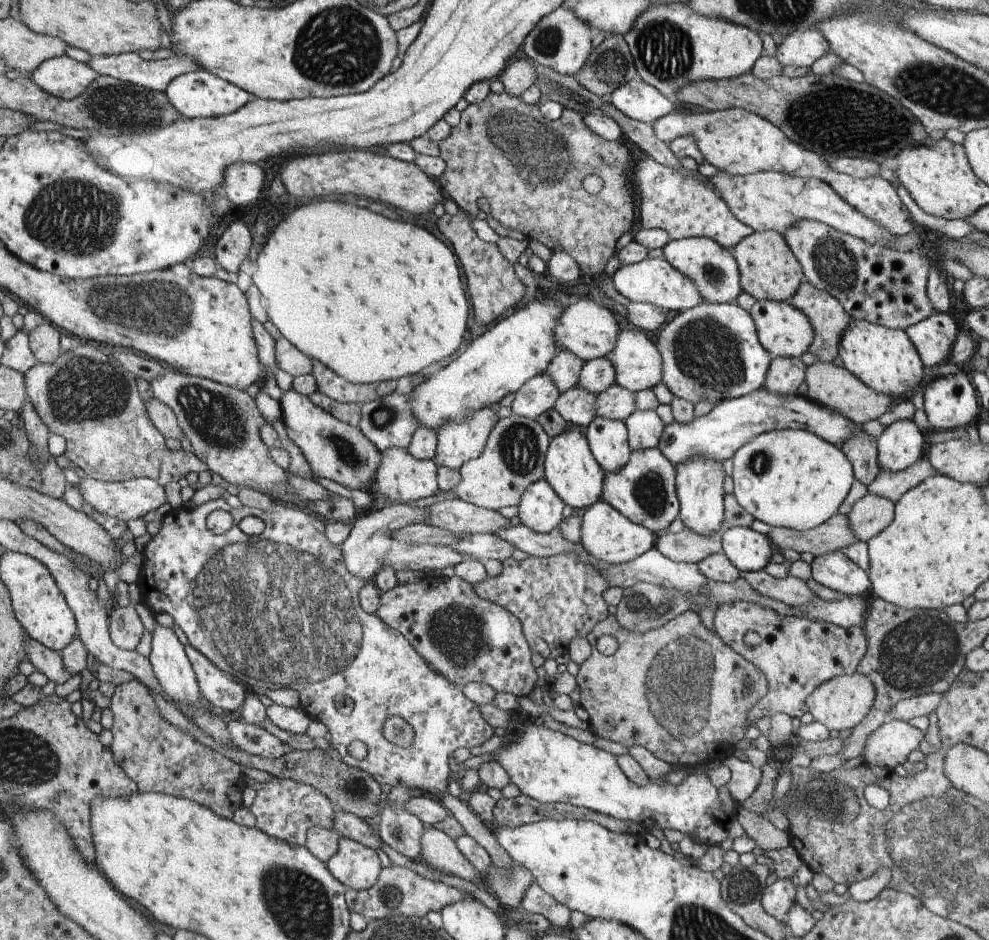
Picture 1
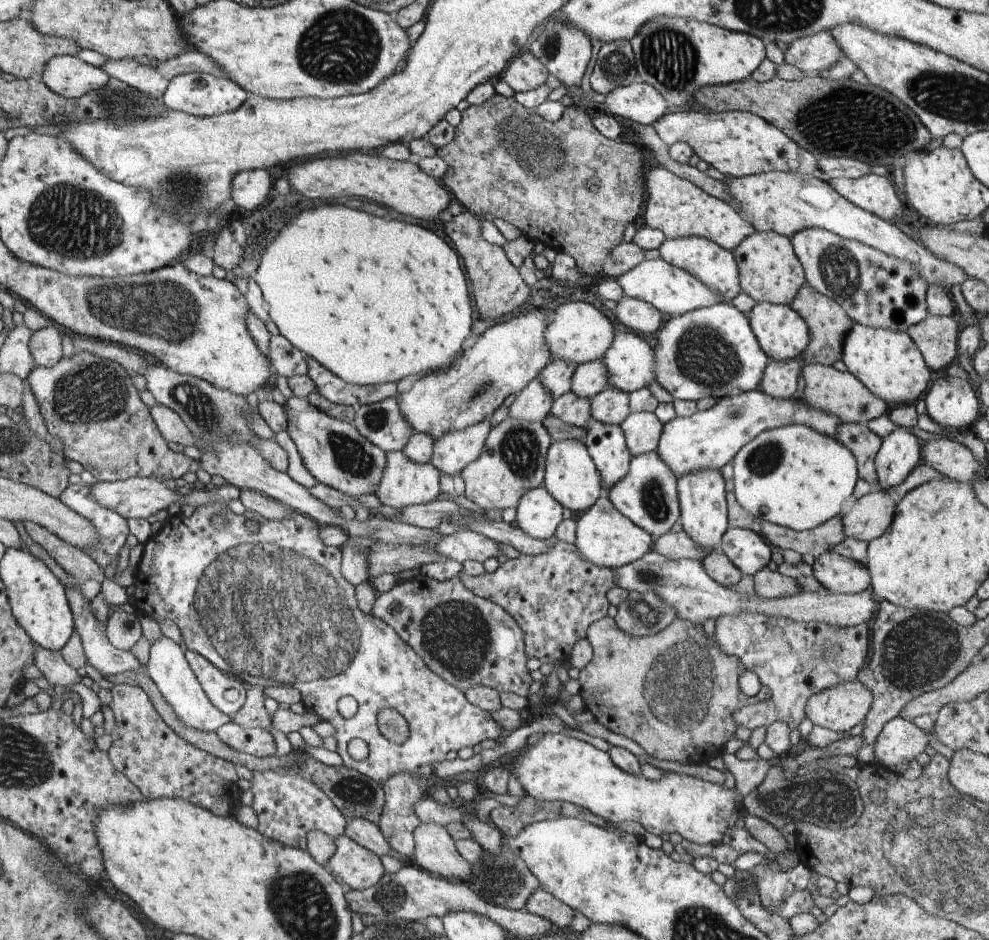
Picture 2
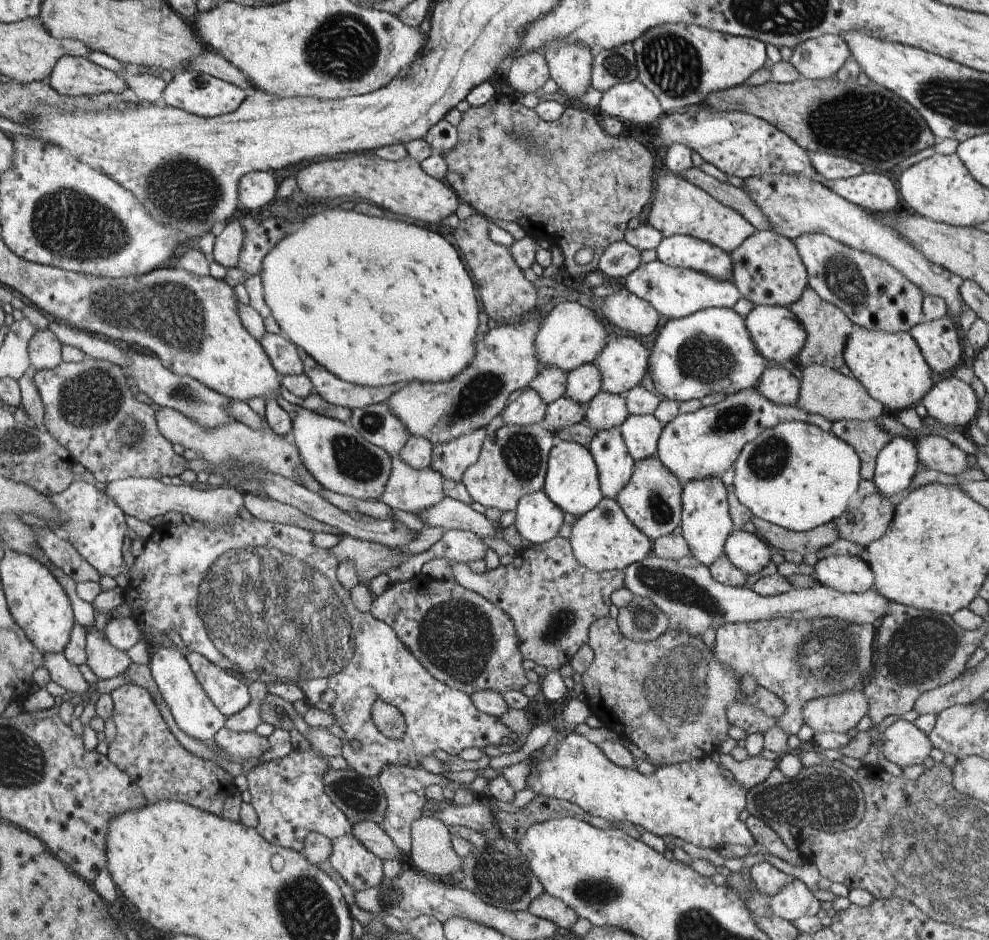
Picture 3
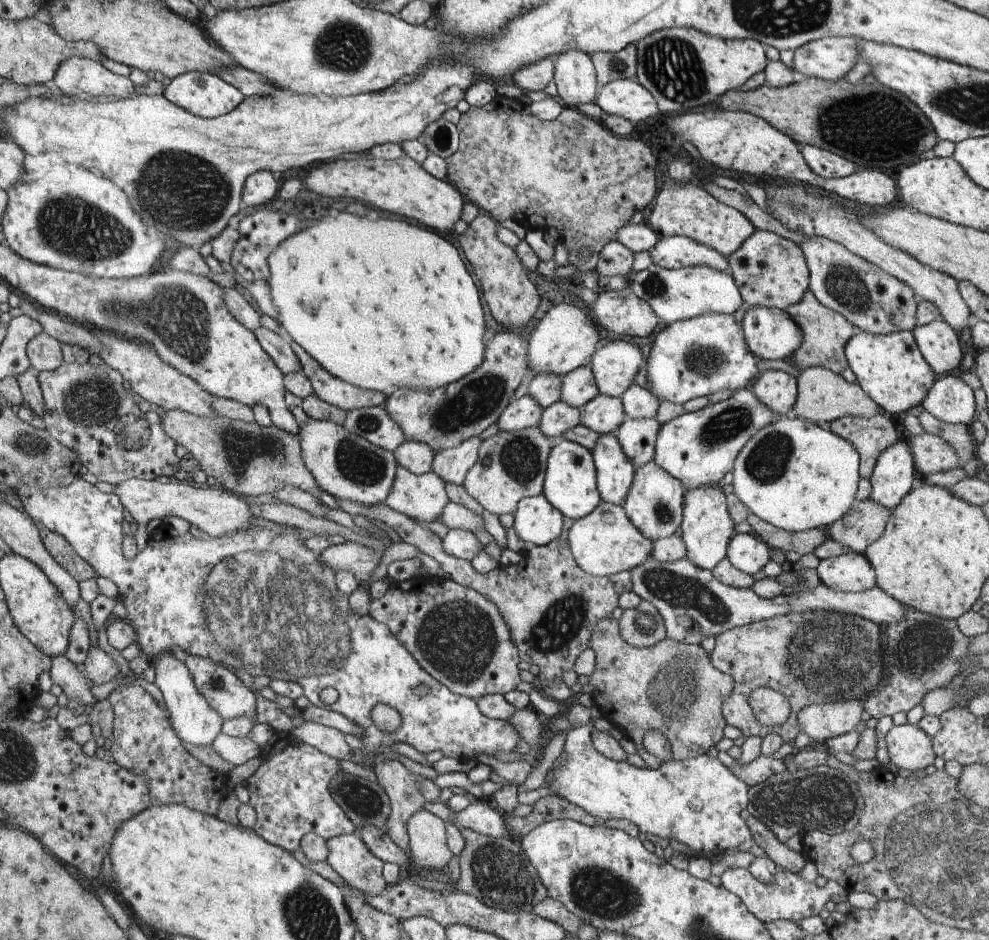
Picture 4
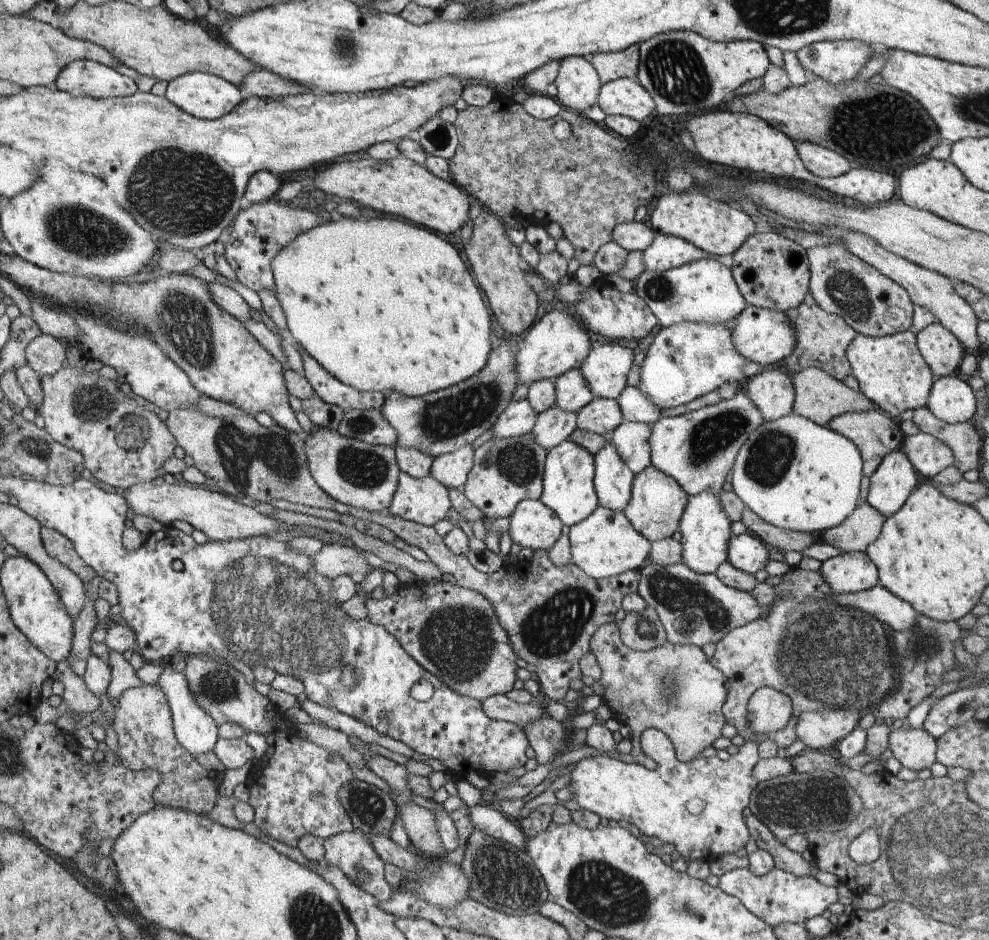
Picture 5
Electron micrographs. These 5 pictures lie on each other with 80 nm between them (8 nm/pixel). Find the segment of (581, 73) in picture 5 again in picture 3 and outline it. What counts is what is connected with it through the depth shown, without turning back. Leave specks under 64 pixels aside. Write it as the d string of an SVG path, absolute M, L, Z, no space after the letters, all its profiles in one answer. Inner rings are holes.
M550 42L539 53L546 58L552 80L572 100L583 96L592 87L595 50L584 44Z

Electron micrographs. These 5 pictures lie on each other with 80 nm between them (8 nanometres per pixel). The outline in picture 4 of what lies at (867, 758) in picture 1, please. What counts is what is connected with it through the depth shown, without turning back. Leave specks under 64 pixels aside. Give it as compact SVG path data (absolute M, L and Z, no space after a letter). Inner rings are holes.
M900 724L888 732L886 738L890 761L897 768L909 770L915 775L934 763L935 753L931 737L918 725Z

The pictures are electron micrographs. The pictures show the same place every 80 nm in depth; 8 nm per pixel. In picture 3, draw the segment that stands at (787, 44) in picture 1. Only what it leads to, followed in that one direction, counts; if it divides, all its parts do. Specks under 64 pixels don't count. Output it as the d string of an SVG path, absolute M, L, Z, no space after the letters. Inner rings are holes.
M826 34L798 44L790 63L806 79L832 79L851 57L841 35Z

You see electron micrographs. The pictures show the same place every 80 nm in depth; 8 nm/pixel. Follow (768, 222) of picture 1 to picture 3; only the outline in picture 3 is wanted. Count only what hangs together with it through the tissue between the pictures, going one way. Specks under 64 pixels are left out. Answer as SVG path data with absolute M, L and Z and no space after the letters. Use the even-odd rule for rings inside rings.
M766 174L744 179L743 190L747 191L748 196L758 204L762 214L770 220L772 231L778 235L796 240L804 234L824 234L836 242L842 242L848 248L872 254L890 264L912 284L916 284L922 290L924 297L942 298L948 306L947 315L953 321L961 318L964 304L960 302L959 289L963 279L958 274L930 263L920 250L916 250L906 238L902 238L894 228L890 228L889 223L878 222L872 214L842 199L842 196L838 196L824 184L798 174Z

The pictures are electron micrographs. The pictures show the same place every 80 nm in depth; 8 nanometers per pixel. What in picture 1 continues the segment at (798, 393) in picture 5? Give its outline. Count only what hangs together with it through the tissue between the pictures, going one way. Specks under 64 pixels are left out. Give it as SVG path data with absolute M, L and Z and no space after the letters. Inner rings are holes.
M818 362L808 365L805 371L805 381L808 385L807 399L820 404L830 410L834 410L846 420L852 420L855 425L879 419L890 408L890 398L888 394L878 394L863 384L854 374L846 371L846 368L836 366L833 363Z

